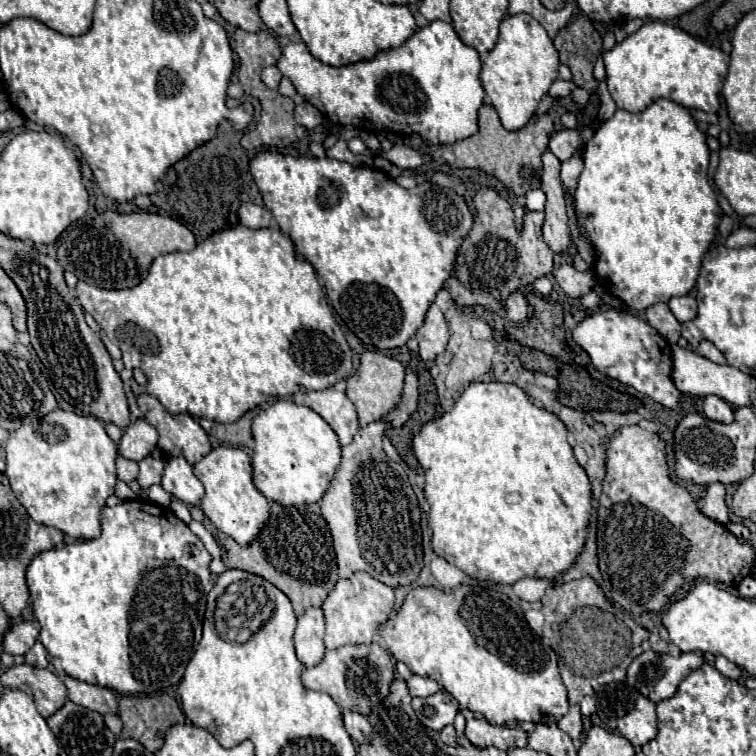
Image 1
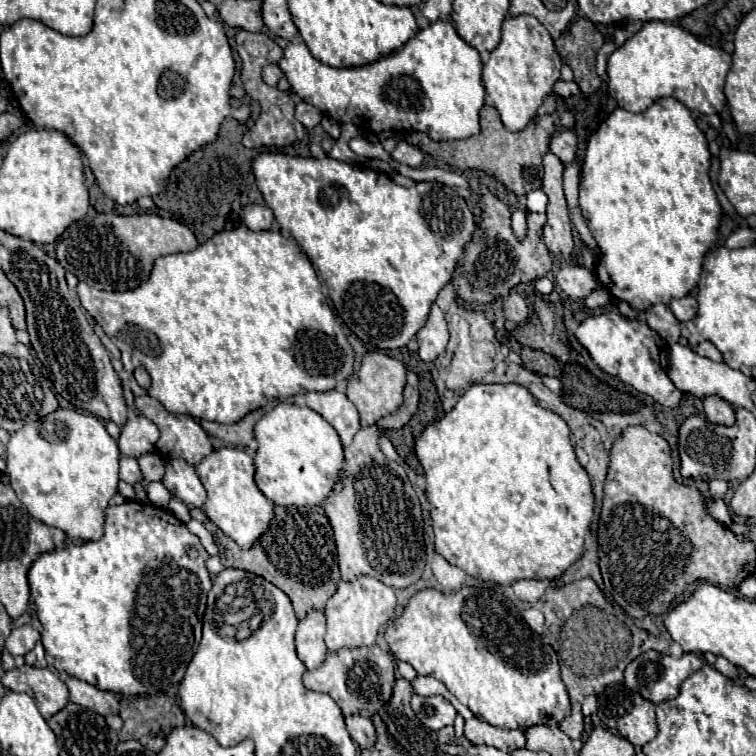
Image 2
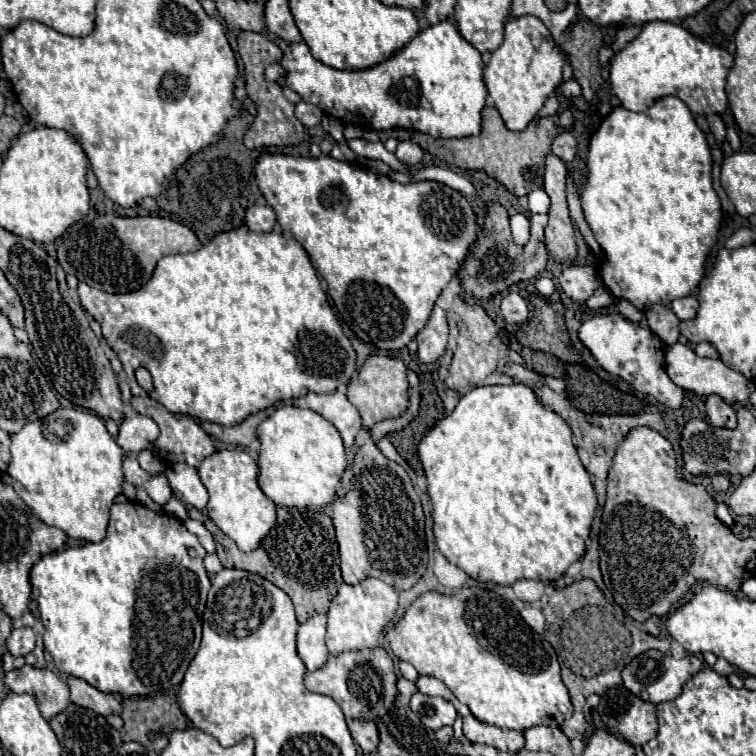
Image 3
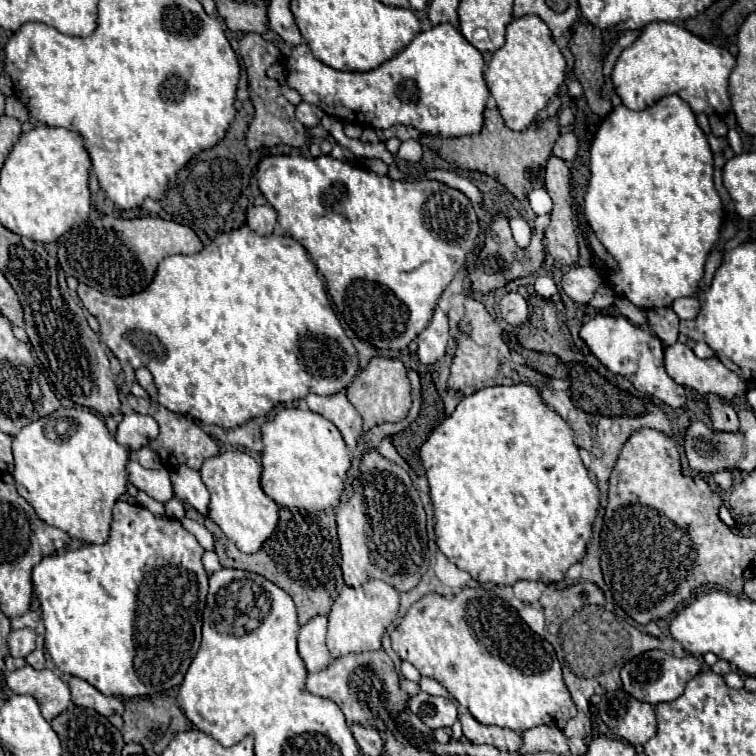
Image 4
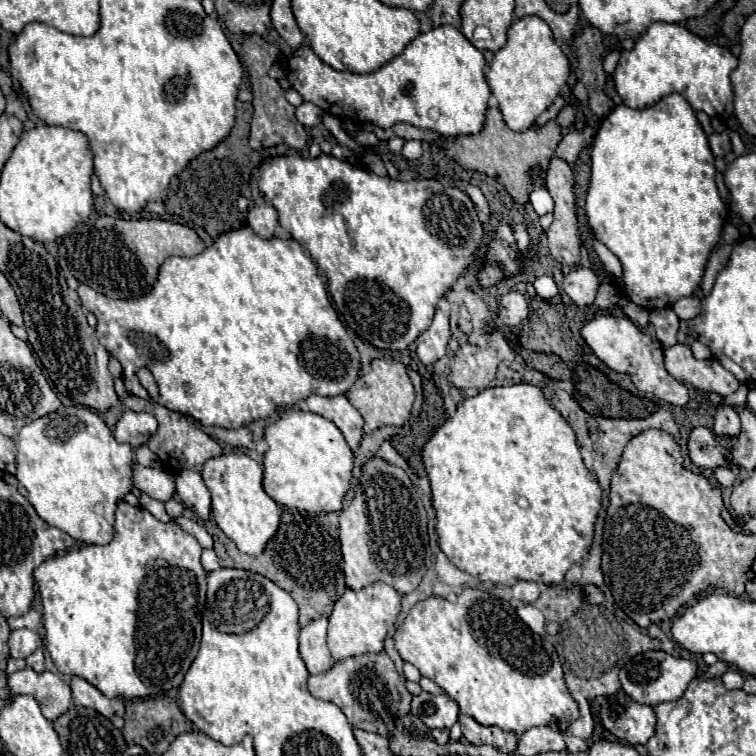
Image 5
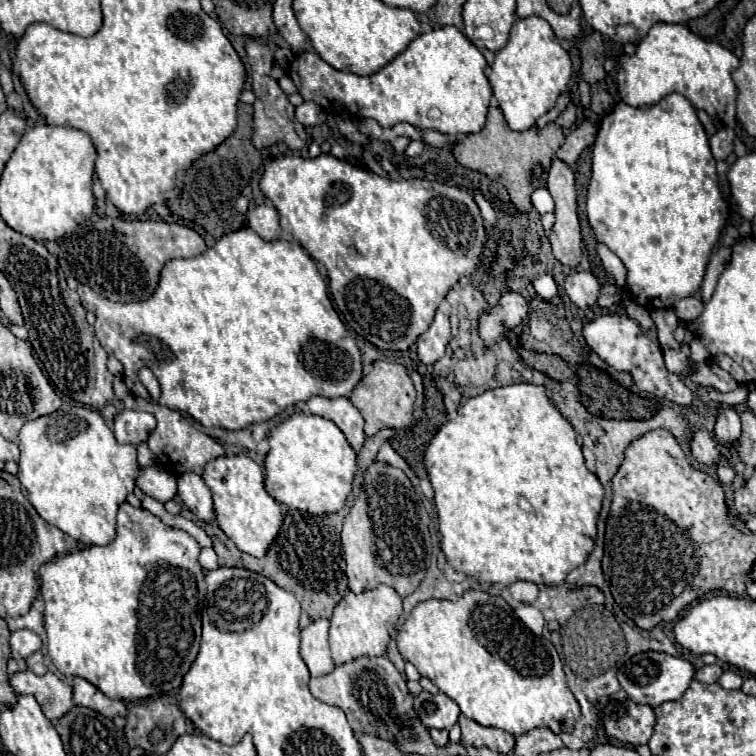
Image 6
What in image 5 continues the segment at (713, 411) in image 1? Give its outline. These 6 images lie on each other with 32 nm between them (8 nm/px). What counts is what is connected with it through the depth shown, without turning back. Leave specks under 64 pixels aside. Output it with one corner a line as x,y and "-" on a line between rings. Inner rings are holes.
716,404
714,408
714,432
718,436
736,436
740,432
740,418
728,404

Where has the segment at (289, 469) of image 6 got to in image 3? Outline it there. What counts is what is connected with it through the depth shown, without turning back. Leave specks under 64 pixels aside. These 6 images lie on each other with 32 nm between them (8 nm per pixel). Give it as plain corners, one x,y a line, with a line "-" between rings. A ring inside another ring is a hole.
292,404
278,406
258,426
258,484
278,506
324,508
334,500
348,458
338,430
318,412

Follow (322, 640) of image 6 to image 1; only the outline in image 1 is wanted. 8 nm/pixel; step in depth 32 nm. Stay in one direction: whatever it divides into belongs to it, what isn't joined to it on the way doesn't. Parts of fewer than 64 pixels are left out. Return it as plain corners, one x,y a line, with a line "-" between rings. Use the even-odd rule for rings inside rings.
306,608
302,616
298,616
296,632
294,632
294,648
296,656
304,666
316,666
324,656
326,648
322,642
324,636
324,614
322,608

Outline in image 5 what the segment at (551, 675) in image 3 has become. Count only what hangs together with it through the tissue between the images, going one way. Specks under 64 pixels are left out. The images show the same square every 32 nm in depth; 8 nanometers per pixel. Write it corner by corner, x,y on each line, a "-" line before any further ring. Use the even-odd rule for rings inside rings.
464,588
454,600
440,596
420,600
412,606
392,638
402,660
414,664
422,676
444,688
468,716
484,726
498,726
520,736
534,726
552,726
564,732
568,724
578,718
578,704
564,684
562,664
556,652
544,650
542,636
534,634
508,602
484,590

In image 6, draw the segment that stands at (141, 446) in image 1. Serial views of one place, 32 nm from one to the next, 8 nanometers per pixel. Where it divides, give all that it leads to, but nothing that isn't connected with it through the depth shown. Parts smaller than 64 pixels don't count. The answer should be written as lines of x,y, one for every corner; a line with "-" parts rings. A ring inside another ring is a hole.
122,410
114,420
114,436
120,444
142,444
148,440
150,432
156,428
156,418
148,412

